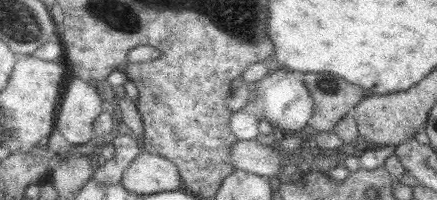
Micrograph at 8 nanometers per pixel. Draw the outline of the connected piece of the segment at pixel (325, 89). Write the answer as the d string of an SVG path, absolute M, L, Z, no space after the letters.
M323 72L300 76L314 100L313 116L308 123L314 131L332 131L337 122L351 115L365 97L362 87L335 74Z

